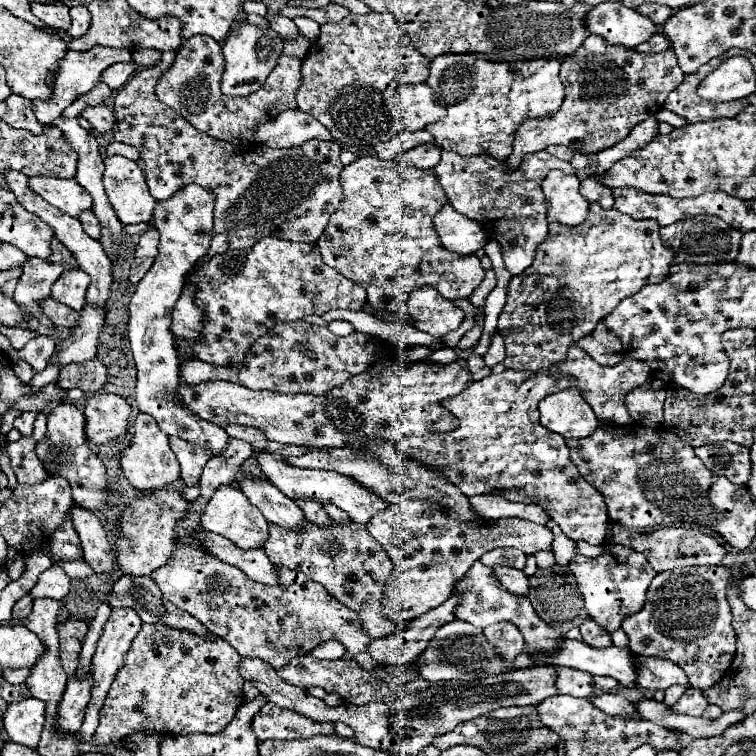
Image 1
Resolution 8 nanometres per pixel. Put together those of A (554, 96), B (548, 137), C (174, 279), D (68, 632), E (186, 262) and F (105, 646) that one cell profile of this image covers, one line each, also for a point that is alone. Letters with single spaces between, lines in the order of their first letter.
A
B
C E
D
F

